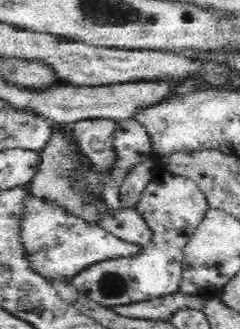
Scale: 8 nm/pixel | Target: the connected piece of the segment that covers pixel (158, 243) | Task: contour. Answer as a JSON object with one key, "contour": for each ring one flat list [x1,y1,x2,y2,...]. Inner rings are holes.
{"contour":[[161,168,154,172,135,208,154,232,154,239,146,246,146,251,133,258,96,263,74,276,70,284,95,303,112,309,178,293,184,274,184,246,209,209,205,193,195,181]]}

